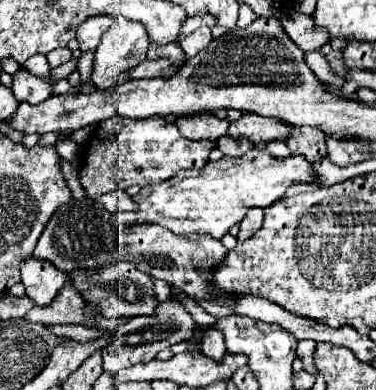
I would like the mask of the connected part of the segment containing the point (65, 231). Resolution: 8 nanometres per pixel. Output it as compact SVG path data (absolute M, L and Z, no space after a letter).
M72 200L66 206L60 206L48 226L44 228L34 256L38 260L54 264L62 272L72 272L78 268L100 268L114 262L134 262L136 268L152 278L160 278L174 288L180 288L188 296L208 300L204 294L204 278L200 278L200 270L208 270L208 266L216 266L220 258L228 252L220 240L210 238L208 234L190 234L190 236L176 236L170 230L148 224L148 222L134 222L132 226L116 226L114 216L92 200Z

